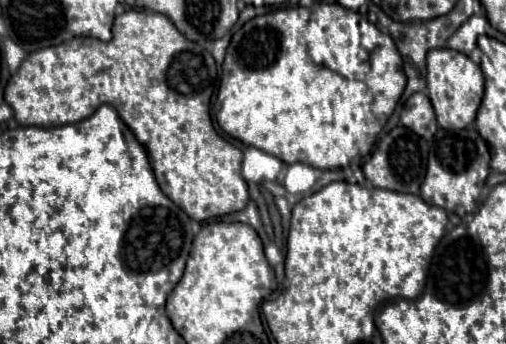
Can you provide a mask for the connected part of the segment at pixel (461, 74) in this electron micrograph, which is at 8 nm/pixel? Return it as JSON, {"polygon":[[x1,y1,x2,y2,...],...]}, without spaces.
{"polygon":[[439,48,427,52,425,80,427,94,435,108,437,124,441,128,455,132,467,128,475,120,483,98,483,72,469,56,451,48]]}

